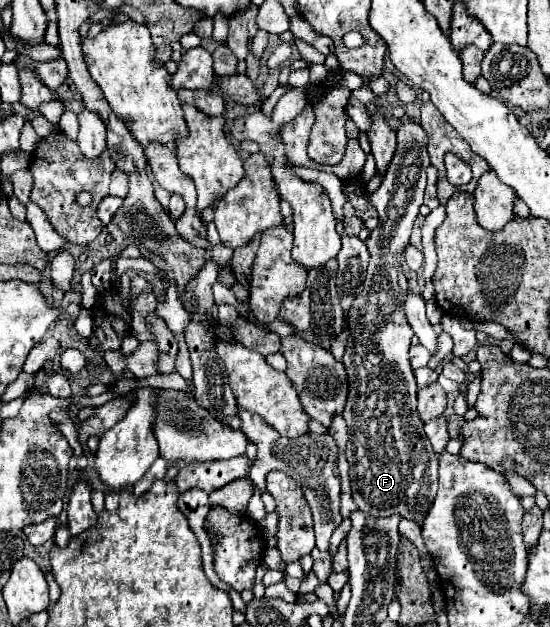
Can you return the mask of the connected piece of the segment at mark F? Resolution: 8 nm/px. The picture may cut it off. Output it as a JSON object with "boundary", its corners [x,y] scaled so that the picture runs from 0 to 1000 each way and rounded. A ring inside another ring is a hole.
{"boundary":[[[733,191],[722,204],[722,239],[711,265],[704,265],[693,297],[675,309],[689,360],[664,386],[675,415],[664,463],[631,504],[638,539],[624,568],[635,603],[635,635],[624,654],[635,679],[627,727],[638,743],[642,801],[656,817],[675,823],[729,820],[762,836],[795,788],[798,727],[784,721],[784,708],[769,695],[769,670],[758,660],[758,612],[740,565],[751,530],[740,504],[733,504],[733,472],[740,472],[744,453],[729,418],[762,329],[769,325],[776,265],[776,214],[769,201],[755,191]]]}

